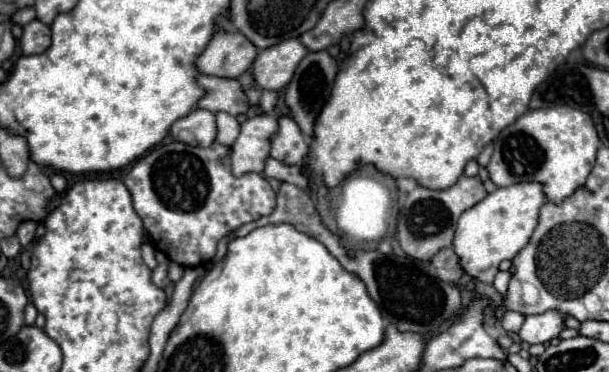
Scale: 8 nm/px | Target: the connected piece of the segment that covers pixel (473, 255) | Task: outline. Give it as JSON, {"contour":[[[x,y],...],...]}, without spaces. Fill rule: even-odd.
{"contour":[[[519,182],[507,188],[497,188],[493,194],[487,194],[487,198],[483,198],[477,206],[465,210],[465,214],[459,218],[453,240],[453,250],[457,250],[465,272],[485,284],[493,284],[493,278],[499,272],[499,264],[503,260],[511,260],[529,242],[539,220],[539,208],[545,202],[547,198],[543,184]]]}

